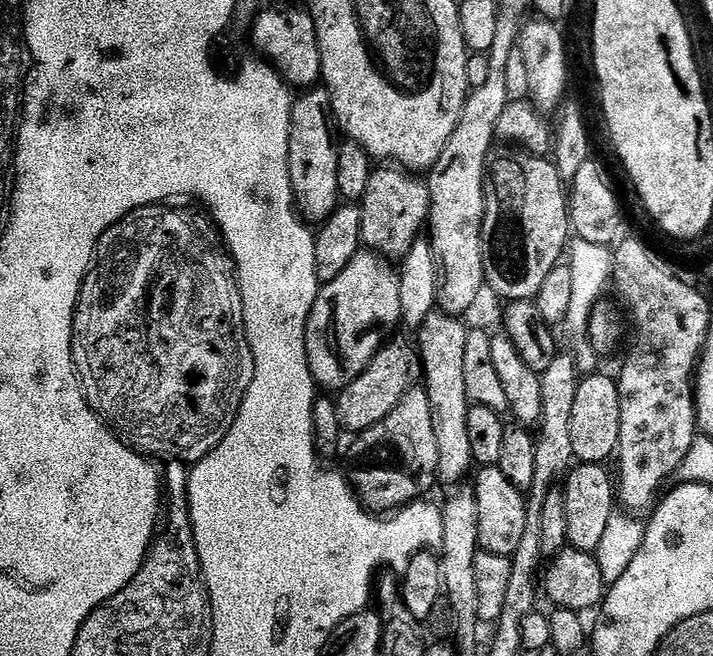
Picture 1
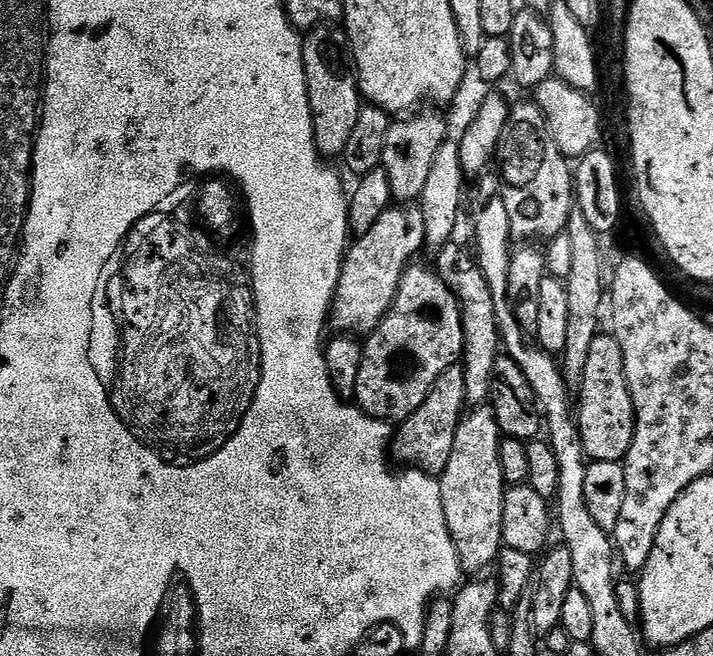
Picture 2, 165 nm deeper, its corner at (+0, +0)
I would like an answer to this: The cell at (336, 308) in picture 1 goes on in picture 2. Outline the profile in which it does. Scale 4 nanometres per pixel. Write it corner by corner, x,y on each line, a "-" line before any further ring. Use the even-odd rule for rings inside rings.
416,202
390,206
370,230
359,233
347,249
344,265
340,268
336,297
332,299
330,309
331,327
333,324
336,330
367,334
379,324
388,310
400,276
415,257
412,255
420,247
425,247
424,234
424,215

